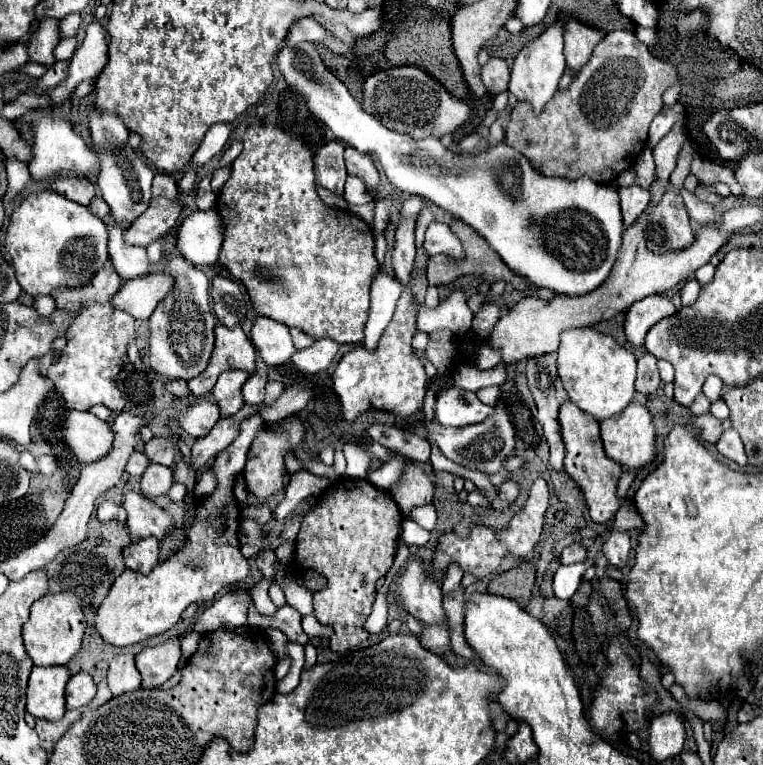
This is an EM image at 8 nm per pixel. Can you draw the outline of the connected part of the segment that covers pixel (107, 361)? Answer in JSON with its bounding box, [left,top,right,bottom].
[47,264,135,412]

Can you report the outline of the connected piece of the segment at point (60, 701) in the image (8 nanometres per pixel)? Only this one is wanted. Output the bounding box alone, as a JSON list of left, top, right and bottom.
[27,666,69,720]

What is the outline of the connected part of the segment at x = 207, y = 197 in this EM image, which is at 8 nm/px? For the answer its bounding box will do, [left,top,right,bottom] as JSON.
[193,176,217,210]

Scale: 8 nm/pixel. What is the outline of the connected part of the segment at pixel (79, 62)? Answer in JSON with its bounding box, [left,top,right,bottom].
[47,22,107,106]

